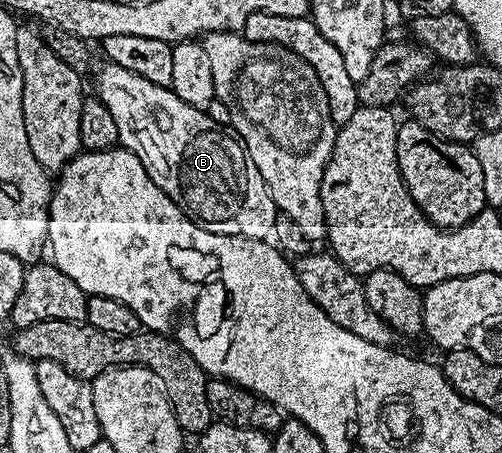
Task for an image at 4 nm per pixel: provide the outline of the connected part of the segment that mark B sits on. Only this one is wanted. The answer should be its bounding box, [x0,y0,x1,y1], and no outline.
[97,66,277,238]

